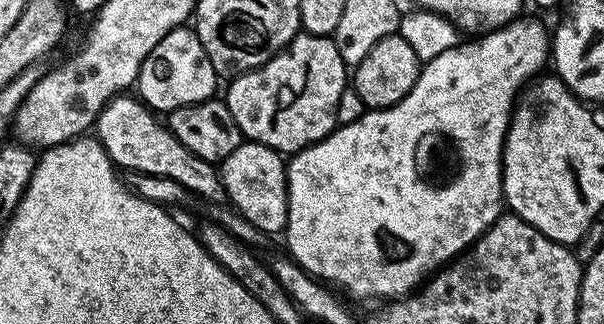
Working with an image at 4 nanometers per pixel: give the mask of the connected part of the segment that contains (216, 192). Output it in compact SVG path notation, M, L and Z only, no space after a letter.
M115 96L98 116L96 138L110 155L110 161L122 170L163 176L178 182L203 201L225 201L226 187L222 185L219 169L192 154L192 150L188 150L188 146L184 146L184 142L180 142L163 121L161 124L158 121L161 119L141 99L131 96Z

